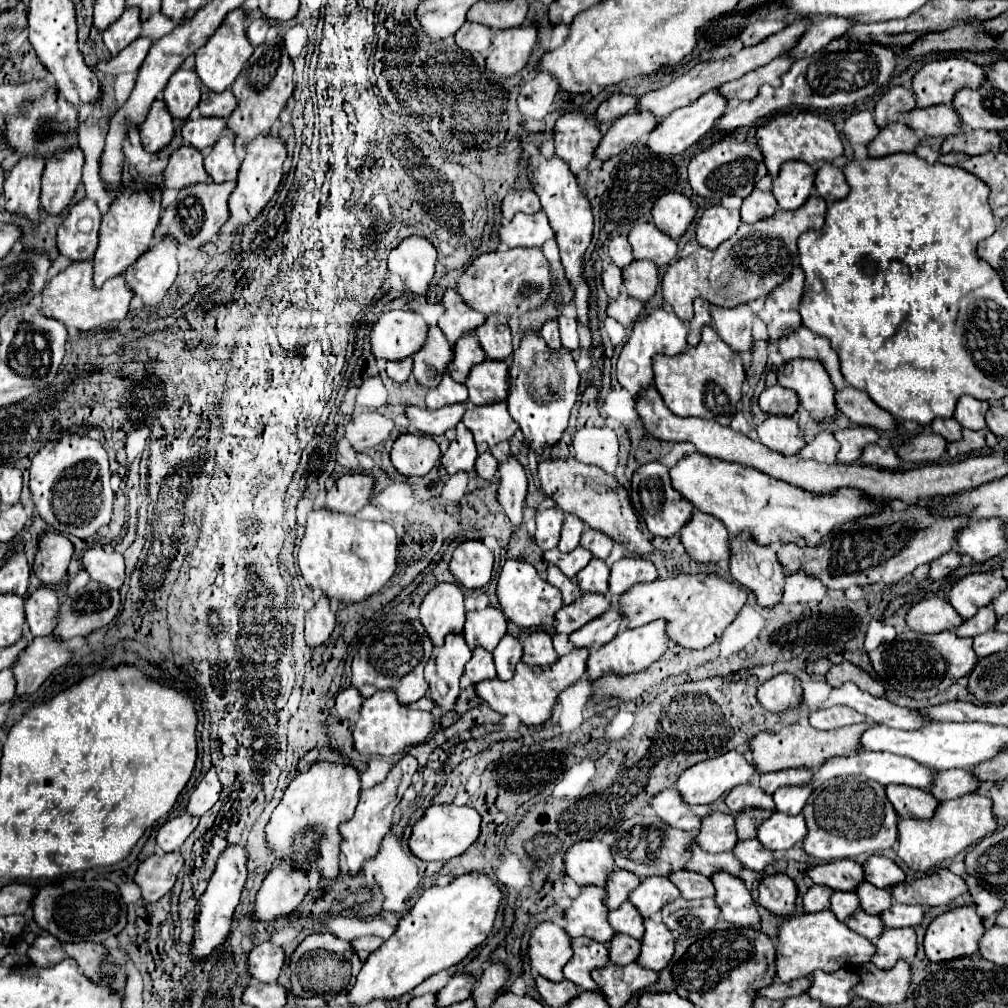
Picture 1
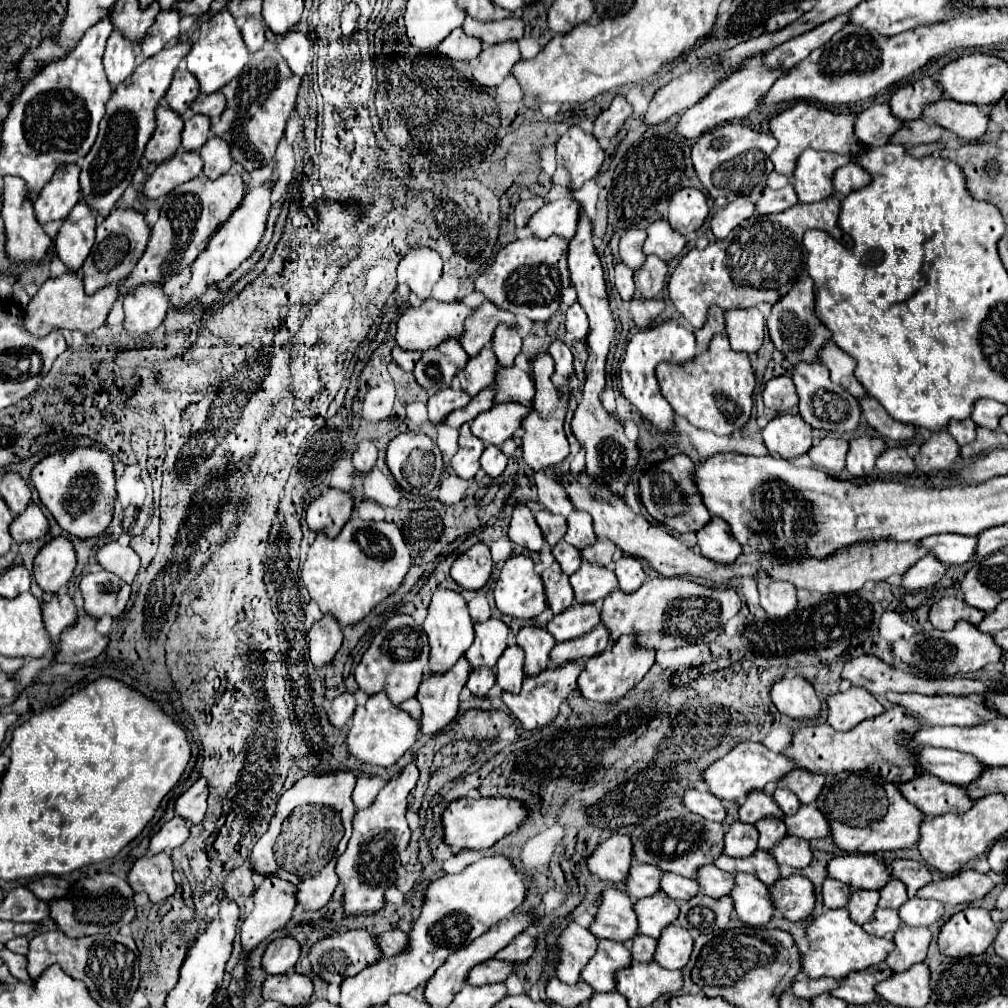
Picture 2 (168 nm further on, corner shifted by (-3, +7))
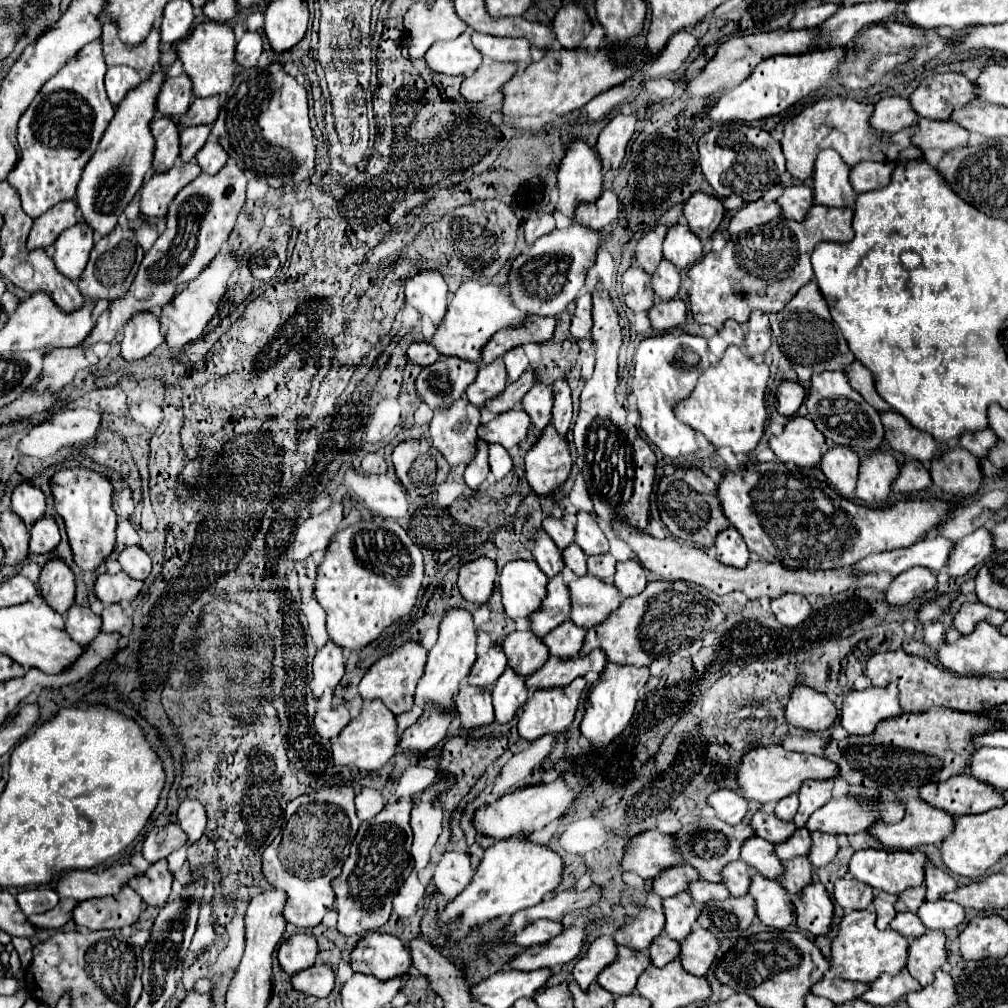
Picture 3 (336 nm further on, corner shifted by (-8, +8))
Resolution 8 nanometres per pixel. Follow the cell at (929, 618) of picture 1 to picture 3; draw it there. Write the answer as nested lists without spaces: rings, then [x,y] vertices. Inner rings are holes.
[[[964,602],[954,616],[954,628],[960,634],[970,634],[974,630],[974,624],[980,620],[986,620],[992,626],[1000,626],[1006,620],[1006,614],[1002,610],[984,606],[982,602]]]

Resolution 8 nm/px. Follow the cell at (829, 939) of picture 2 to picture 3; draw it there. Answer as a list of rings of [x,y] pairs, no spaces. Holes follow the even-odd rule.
[[[852,910],[846,912],[844,918],[838,924],[836,936],[832,938],[830,944],[830,964],[842,968],[842,978],[844,980],[856,980],[870,984],[874,982],[880,974],[898,974],[904,968],[904,958],[906,958],[906,948],[908,940],[900,936],[894,930],[878,930],[874,926],[874,910]]]

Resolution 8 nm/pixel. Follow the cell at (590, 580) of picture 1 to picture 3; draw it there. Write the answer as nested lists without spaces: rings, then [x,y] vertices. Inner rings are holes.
[[[592,574],[572,580],[568,588],[572,600],[572,622],[582,628],[592,628],[602,622],[622,602],[622,594],[614,584],[602,582]]]

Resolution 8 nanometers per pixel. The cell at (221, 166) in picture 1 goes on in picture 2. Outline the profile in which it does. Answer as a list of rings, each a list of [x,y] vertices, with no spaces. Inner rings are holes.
[[[211,137],[205,147],[201,147],[199,151],[201,159],[205,161],[205,175],[209,179],[217,179],[223,173],[229,171],[231,167],[231,153],[229,153],[229,145],[223,143],[223,139],[219,137]]]

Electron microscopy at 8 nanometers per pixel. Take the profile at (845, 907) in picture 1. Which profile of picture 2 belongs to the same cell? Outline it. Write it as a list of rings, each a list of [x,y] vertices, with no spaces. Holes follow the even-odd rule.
[[[853,891],[849,901],[849,915],[857,925],[865,925],[873,921],[873,913],[877,909],[879,891]]]

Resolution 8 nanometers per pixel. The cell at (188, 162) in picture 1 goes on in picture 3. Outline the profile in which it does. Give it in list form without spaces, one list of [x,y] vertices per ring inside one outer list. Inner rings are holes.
[[[196,160],[192,162],[178,162],[168,172],[152,174],[142,186],[142,214],[144,216],[166,216],[172,198],[190,184],[198,174],[200,166]]]

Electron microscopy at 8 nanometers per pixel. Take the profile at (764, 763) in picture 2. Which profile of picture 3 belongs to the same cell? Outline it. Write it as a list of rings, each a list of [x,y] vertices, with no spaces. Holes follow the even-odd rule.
[[[768,744],[768,746],[754,746],[750,748],[736,770],[736,782],[740,784],[740,792],[746,800],[756,800],[760,804],[776,802],[800,788],[800,784],[808,778],[812,780],[826,780],[836,778],[838,770],[834,762],[828,762],[822,756],[812,754],[800,754],[800,752],[788,752],[780,744]]]

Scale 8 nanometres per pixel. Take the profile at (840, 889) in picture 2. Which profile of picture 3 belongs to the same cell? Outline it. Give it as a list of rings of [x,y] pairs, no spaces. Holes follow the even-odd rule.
[[[840,878],[834,884],[834,900],[846,910],[864,910],[870,908],[874,898],[874,892],[870,886],[864,886],[862,882],[856,880],[846,880]]]

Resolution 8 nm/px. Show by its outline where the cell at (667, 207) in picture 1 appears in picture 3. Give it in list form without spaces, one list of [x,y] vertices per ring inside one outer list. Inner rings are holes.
[[[694,192],[686,202],[684,202],[684,216],[688,220],[690,230],[706,240],[716,228],[720,226],[724,218],[724,206],[718,198],[704,194],[704,192]]]

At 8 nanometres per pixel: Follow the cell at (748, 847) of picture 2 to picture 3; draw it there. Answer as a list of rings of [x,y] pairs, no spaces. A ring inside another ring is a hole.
[[[752,836],[742,844],[740,858],[752,868],[756,868],[758,874],[762,874],[764,878],[774,880],[782,874],[782,866],[774,854],[774,846],[770,842],[764,842],[758,836]]]

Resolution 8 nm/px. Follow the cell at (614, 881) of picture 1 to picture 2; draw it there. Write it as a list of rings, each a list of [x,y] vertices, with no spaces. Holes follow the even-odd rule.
[[[633,865],[629,871],[629,879],[627,879],[627,893],[631,895],[631,899],[643,899],[649,897],[653,893],[657,893],[659,887],[659,879],[663,877],[663,871],[655,865]]]

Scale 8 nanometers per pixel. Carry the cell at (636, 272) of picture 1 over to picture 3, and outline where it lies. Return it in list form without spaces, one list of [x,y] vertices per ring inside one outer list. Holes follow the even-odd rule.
[[[662,260],[656,272],[652,274],[652,290],[660,300],[672,300],[680,288],[680,274],[676,266],[668,260]]]

